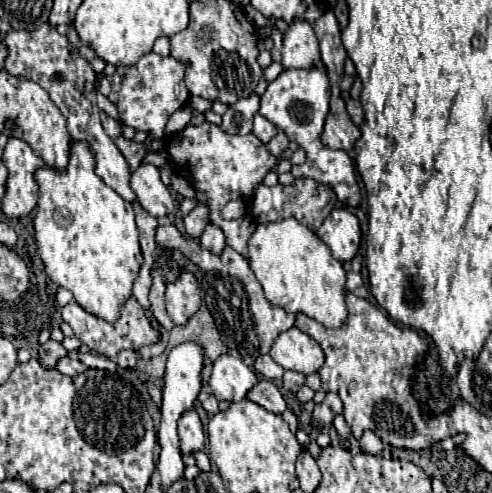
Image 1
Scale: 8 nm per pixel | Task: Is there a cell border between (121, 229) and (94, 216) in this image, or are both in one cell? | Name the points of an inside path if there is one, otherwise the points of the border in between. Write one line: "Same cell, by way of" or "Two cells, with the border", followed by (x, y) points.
Same cell, by way of (107, 216)

